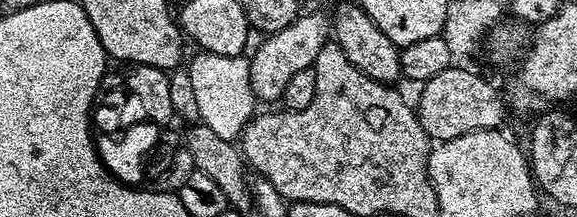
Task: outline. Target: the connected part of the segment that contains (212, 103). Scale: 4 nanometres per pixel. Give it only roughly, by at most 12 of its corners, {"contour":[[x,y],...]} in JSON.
{"contour":[[199,53],[186,68],[199,119],[232,141],[257,111],[250,58]]}

